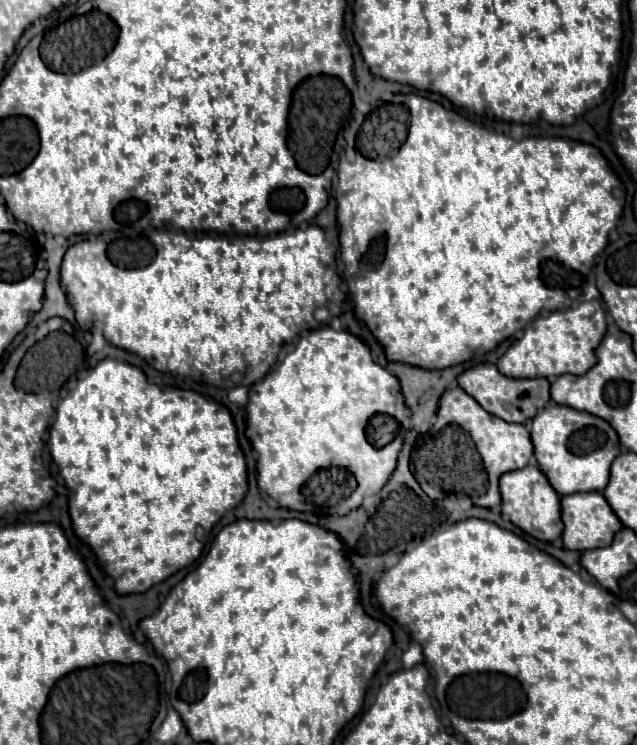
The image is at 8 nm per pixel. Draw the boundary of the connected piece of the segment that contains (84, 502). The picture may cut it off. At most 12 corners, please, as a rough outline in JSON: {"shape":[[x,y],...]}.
{"shape":[[104,358],[56,406],[74,532],[120,594],[248,492],[226,406]]}

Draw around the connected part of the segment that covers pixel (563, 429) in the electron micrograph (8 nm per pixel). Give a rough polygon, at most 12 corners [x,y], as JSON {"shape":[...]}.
{"shape":[[550,402],[530,424],[558,494],[602,492],[620,454],[602,418]]}

